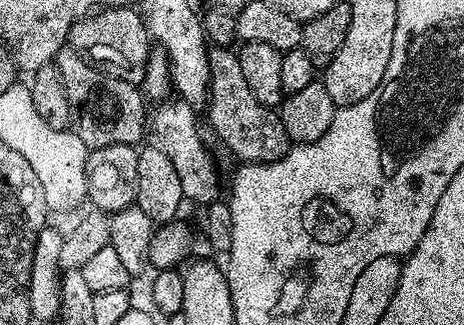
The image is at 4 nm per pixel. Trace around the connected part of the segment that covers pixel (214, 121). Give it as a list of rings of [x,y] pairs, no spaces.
[[[212,46],[208,52],[208,88],[206,91],[206,107],[208,106],[208,122],[220,142],[232,154],[245,162],[274,162],[289,149],[288,134],[282,128],[279,113],[275,109],[263,106],[250,92],[250,84],[246,84],[246,76],[242,73],[240,55],[235,49],[223,46]]]

